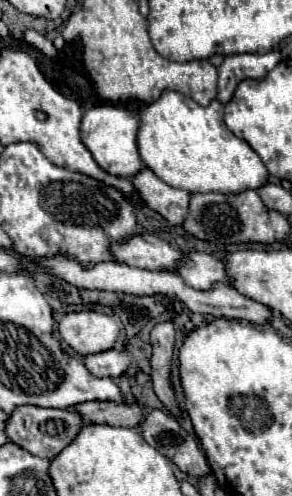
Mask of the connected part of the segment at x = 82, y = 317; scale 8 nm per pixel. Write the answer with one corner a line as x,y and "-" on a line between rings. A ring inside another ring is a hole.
83,310
65,314
59,320
59,334
75,352
87,356
111,350
119,336
119,326
107,314

